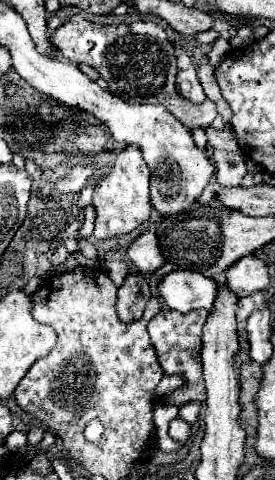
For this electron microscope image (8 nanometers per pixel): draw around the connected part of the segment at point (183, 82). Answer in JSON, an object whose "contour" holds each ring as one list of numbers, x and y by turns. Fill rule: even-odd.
{"contour":[[195,67,179,71,179,75,177,75,177,91,191,103,203,103,205,101,205,93,203,93,203,87,199,83]]}

